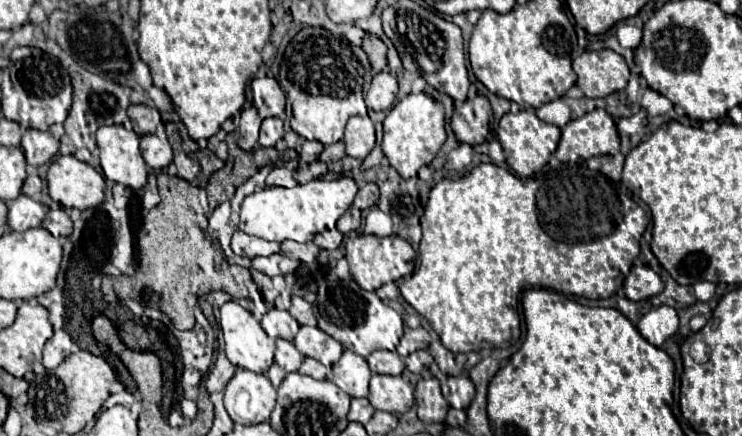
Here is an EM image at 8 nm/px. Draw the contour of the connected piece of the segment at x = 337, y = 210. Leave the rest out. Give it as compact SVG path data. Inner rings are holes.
M340 177L334 181L314 179L310 183L296 185L292 189L266 187L244 199L240 211L240 231L276 243L282 243L286 239L306 243L312 241L316 233L322 233L324 229L334 229L336 221L352 205L356 193L358 185L350 177Z

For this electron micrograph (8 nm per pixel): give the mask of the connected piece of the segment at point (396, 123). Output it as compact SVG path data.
M410 93L404 99L400 99L390 115L384 119L384 139L382 139L382 151L388 157L390 165L400 173L400 177L410 179L416 177L418 169L422 165L430 165L434 157L438 155L440 147L446 141L446 129L444 129L444 105L434 101L426 93Z

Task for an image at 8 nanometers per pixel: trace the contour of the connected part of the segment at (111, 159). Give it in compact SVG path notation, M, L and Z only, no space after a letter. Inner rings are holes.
M110 125L110 127L96 131L96 141L98 141L98 149L100 149L100 165L102 165L106 179L116 181L124 187L130 187L134 191L138 191L146 185L148 165L142 159L140 147L138 147L140 137L134 131L126 131L122 125Z

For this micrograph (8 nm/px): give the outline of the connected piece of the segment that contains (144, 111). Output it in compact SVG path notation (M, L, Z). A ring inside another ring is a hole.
M130 105L128 107L128 117L132 121L132 129L138 135L154 133L156 127L162 123L158 109L156 107L148 107L148 105Z

